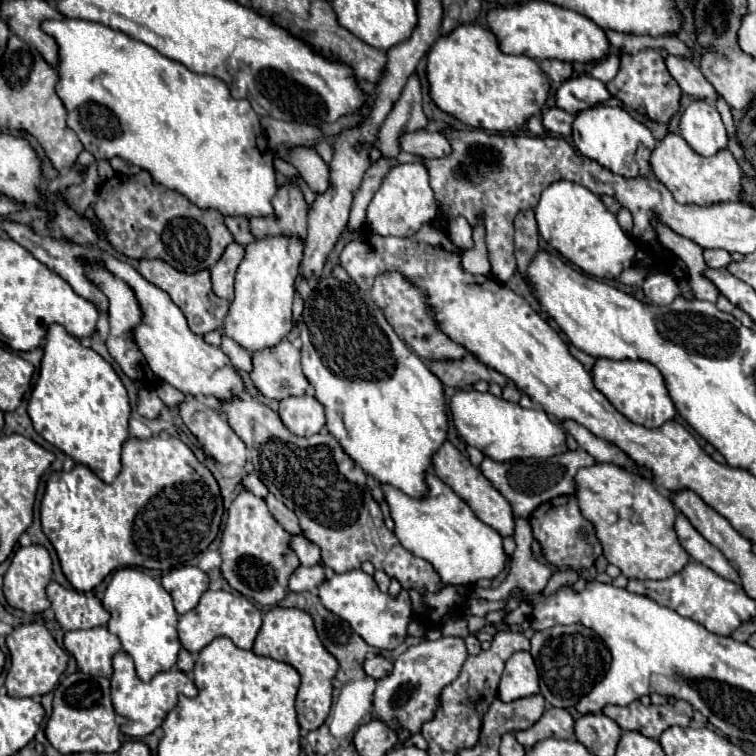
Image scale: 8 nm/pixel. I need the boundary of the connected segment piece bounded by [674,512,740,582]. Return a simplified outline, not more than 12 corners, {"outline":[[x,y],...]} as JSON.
{"outline":[[676,514],[674,530],[690,558],[732,582],[740,580],[724,554]]}

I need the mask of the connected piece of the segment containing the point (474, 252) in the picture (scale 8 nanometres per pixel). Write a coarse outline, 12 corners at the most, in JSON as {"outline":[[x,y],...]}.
{"outline":[[484,222],[472,226],[472,250],[462,252],[470,274],[490,274]]}

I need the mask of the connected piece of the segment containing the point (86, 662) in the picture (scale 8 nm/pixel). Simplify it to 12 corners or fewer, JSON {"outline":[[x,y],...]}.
{"outline":[[98,626],[64,634],[80,672],[112,676],[120,640]]}

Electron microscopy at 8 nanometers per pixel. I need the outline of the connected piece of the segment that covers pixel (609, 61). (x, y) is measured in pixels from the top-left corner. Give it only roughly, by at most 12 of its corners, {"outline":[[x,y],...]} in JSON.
{"outline":[[608,54],[594,64],[592,76],[600,82],[610,82],[616,72],[620,58]]}

